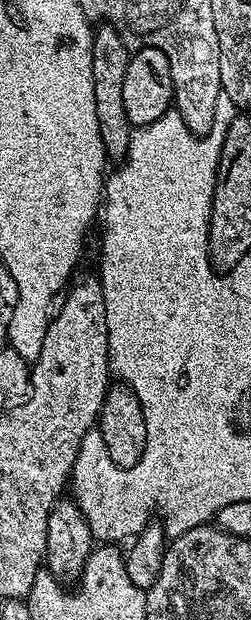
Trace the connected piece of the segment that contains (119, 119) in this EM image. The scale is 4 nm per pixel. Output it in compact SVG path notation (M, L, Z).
M102 23L94 31L91 76L95 86L95 114L99 118L99 134L103 138L105 155L111 160L126 158L134 131L127 118L127 110L123 110L123 78L127 75L131 55L128 46L126 37L120 36L109 24Z

